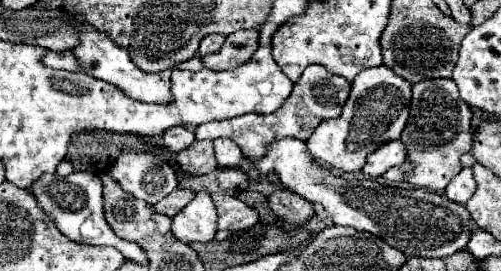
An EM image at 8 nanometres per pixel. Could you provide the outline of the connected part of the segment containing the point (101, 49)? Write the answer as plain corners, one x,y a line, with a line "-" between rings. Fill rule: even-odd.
86,24
84,32
80,30
80,46
74,52
76,58
80,60
80,64
84,64
84,68
88,70
90,76
104,80
116,88
120,88
124,94
128,94
128,98
144,102
144,104
160,104
166,106
172,102
172,94
170,94
170,70
164,70
160,74
146,74
142,72
128,56
128,52
120,46
116,46
106,34
98,32
96,28
92,28
90,24

